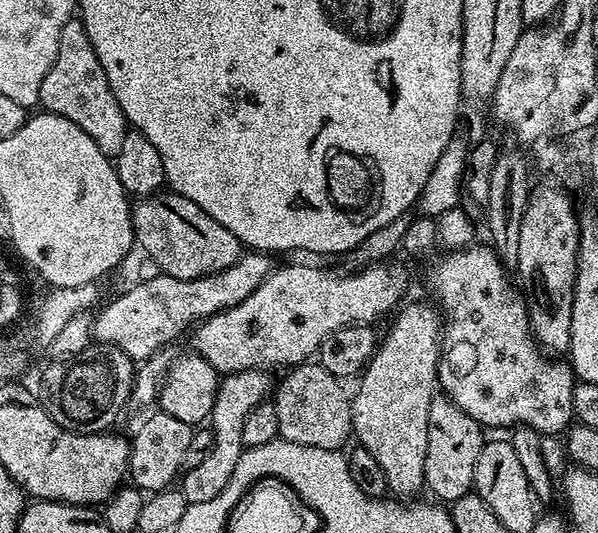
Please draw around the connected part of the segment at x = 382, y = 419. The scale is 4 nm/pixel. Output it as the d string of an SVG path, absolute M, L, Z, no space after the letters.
M429 303L399 308L400 316L382 335L371 361L359 376L356 395L354 391L351 396L355 442L378 461L382 473L386 473L389 492L400 501L411 500L416 497L411 495L425 486L426 425L430 421L430 401L438 394L436 369L442 346L442 319Z

